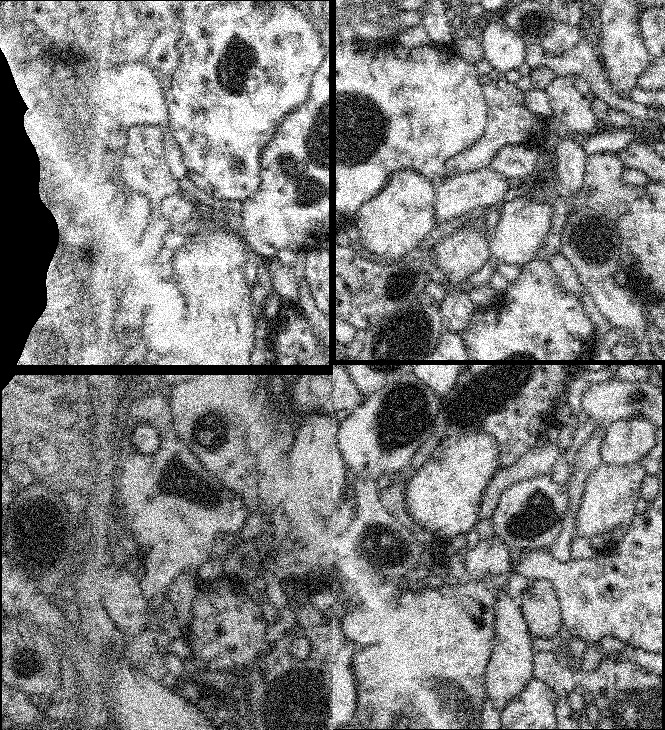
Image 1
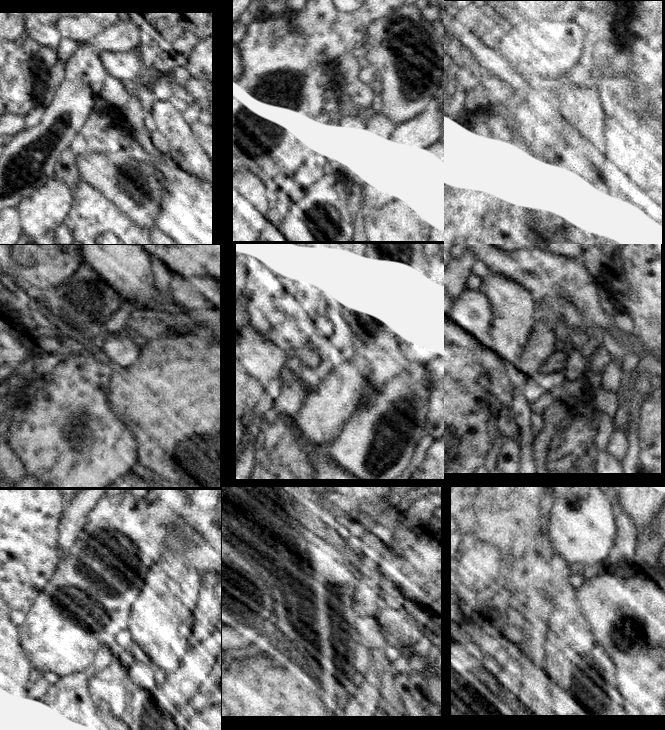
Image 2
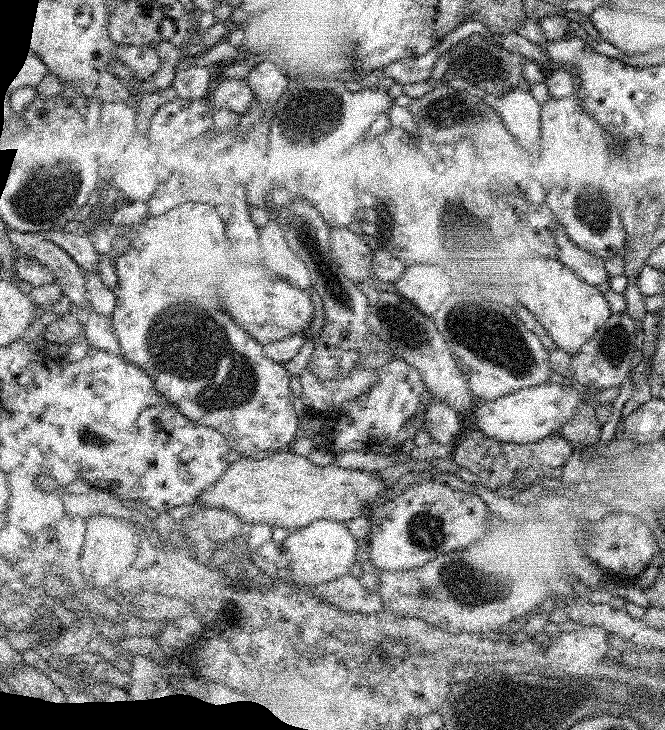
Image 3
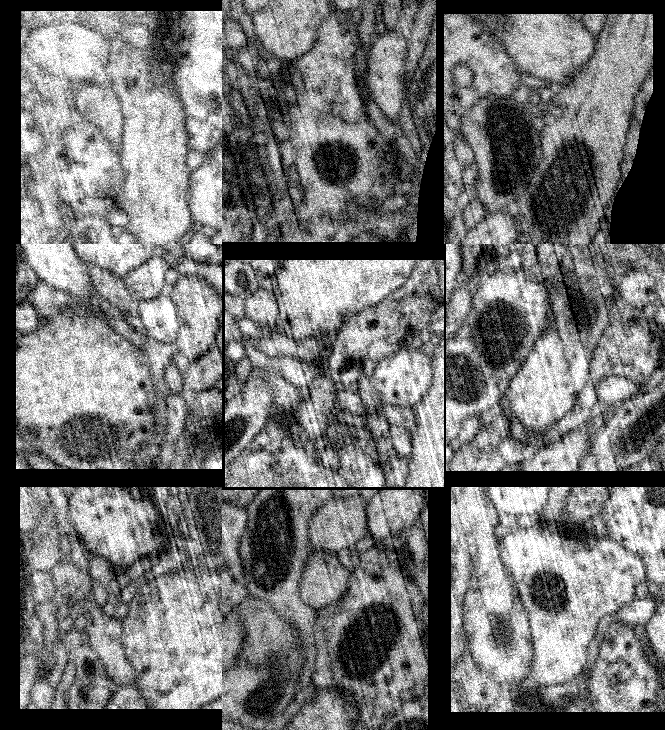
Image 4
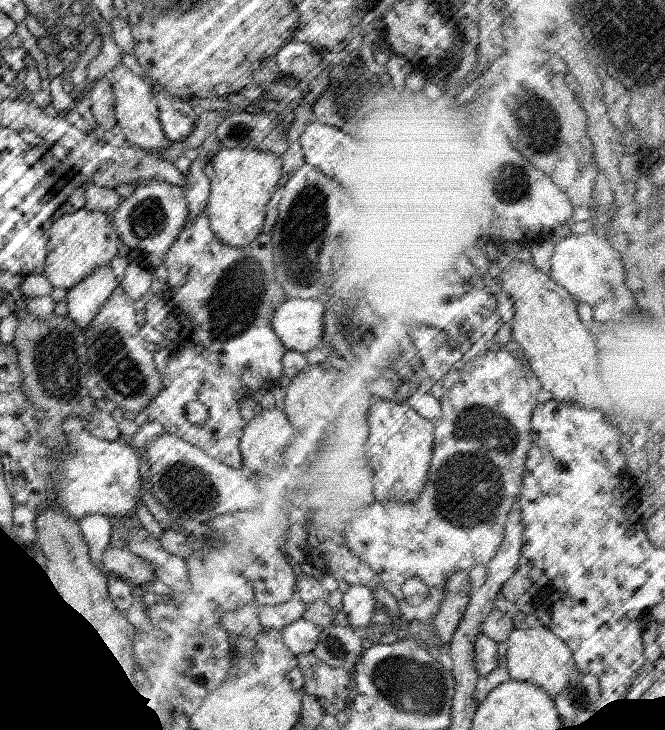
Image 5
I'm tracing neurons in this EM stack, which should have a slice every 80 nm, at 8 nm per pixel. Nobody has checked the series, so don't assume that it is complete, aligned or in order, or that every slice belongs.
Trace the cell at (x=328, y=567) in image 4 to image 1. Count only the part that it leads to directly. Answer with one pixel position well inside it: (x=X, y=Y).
(x=441, y=370)

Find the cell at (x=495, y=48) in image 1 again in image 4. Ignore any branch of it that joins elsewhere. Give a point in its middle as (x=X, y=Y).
(x=637, y=286)

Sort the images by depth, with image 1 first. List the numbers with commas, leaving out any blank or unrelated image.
1, 3, 5, 2, 4

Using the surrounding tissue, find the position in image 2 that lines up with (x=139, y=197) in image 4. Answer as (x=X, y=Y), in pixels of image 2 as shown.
(x=628, y=184)

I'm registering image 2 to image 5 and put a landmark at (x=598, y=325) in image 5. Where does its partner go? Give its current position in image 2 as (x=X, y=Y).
(x=583, y=238)

